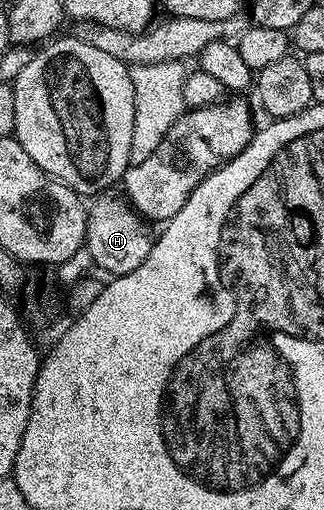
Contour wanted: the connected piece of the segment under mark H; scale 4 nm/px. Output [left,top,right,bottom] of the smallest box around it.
[85,194,153,277]

